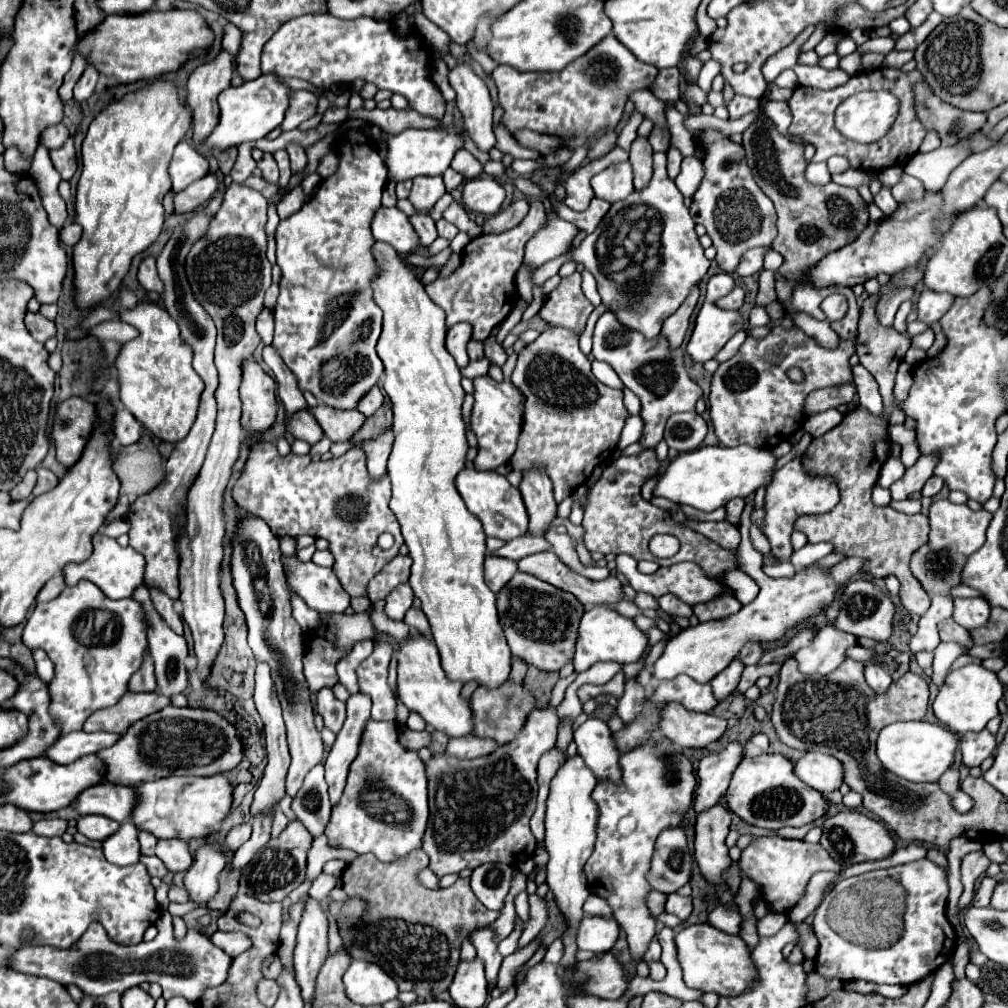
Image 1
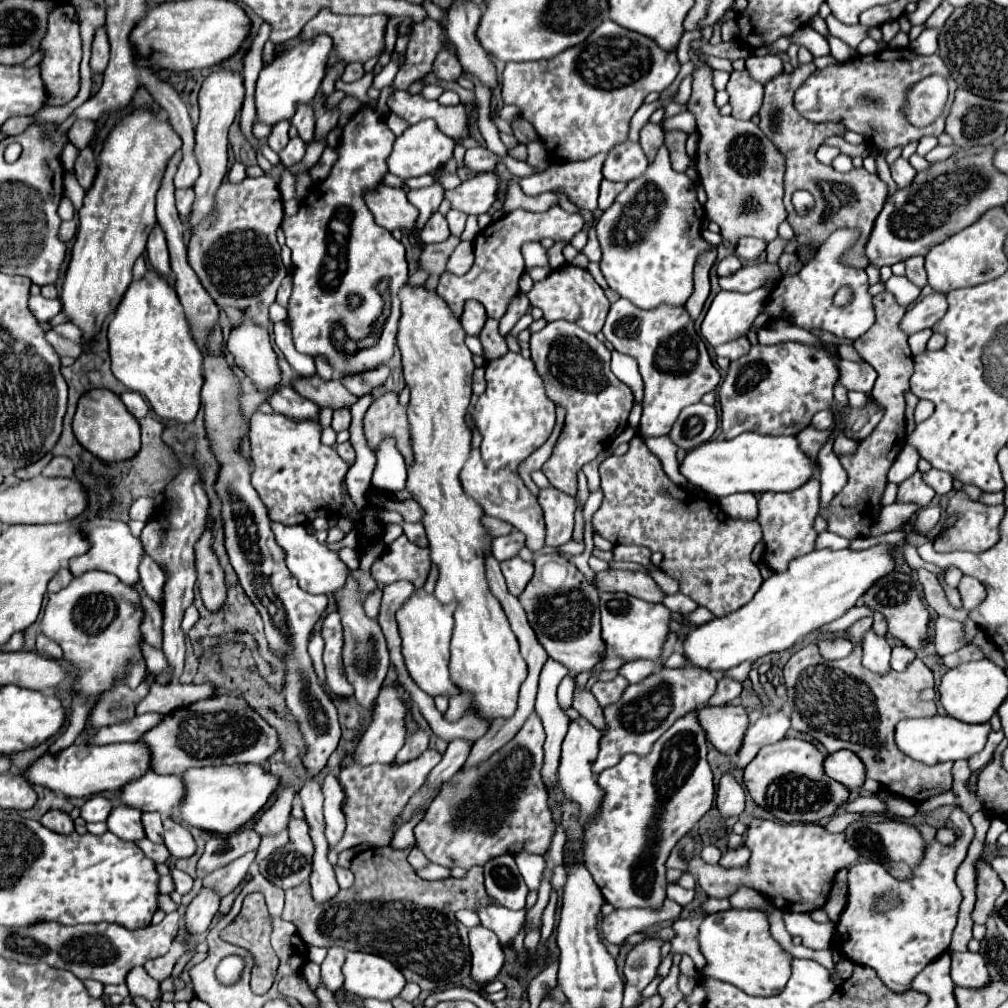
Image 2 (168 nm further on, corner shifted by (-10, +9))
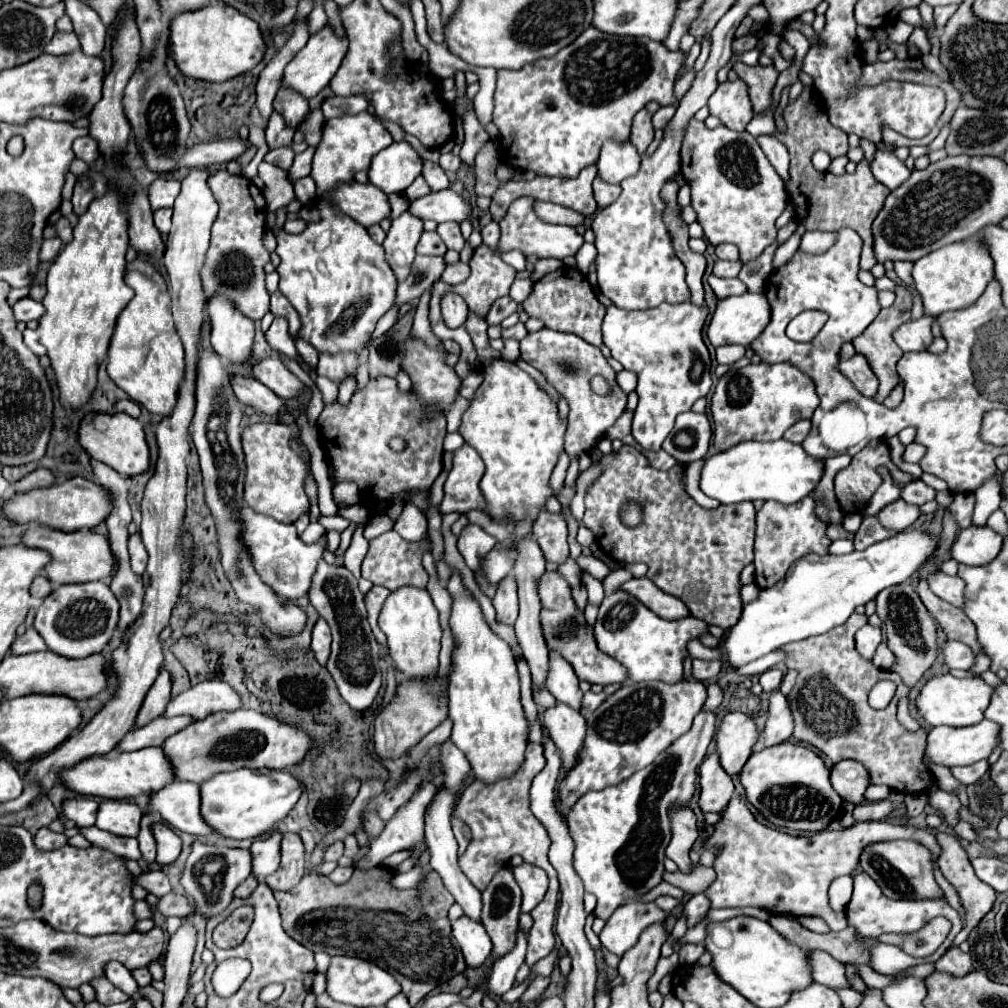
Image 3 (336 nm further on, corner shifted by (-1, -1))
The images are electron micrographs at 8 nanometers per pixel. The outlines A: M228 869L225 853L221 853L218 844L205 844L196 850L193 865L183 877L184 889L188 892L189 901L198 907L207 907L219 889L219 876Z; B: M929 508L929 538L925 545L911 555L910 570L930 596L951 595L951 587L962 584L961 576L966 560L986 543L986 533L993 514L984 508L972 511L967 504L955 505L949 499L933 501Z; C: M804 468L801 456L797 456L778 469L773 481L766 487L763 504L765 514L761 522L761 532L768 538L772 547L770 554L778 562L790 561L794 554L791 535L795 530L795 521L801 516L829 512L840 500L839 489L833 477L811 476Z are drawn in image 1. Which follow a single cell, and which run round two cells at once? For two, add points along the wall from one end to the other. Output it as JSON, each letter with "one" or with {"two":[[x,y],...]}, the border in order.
{"A":"one","B":"one","C":"one"}

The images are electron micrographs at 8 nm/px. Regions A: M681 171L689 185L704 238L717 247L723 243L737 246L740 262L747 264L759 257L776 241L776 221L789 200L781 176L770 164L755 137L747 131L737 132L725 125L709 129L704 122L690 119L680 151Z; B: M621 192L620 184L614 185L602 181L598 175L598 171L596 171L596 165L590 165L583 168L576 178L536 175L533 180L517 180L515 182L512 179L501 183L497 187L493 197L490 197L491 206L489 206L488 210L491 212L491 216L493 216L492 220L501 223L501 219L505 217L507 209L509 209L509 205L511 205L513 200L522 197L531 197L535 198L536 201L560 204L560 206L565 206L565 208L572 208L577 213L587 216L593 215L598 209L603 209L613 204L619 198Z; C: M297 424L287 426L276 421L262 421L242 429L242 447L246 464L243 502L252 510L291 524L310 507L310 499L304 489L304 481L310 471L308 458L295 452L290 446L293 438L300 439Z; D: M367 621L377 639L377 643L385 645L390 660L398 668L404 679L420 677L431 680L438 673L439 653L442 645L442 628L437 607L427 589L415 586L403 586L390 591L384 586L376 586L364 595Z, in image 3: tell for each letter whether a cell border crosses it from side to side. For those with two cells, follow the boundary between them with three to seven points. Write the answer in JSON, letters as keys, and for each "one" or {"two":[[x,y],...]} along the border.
{"A":"one","B":{"two":[[597,174],[593,178],[591,186],[598,208]]},"C":"one","D":{"two":[[391,591],[384,600],[377,617],[378,627],[385,636],[385,645]]}}

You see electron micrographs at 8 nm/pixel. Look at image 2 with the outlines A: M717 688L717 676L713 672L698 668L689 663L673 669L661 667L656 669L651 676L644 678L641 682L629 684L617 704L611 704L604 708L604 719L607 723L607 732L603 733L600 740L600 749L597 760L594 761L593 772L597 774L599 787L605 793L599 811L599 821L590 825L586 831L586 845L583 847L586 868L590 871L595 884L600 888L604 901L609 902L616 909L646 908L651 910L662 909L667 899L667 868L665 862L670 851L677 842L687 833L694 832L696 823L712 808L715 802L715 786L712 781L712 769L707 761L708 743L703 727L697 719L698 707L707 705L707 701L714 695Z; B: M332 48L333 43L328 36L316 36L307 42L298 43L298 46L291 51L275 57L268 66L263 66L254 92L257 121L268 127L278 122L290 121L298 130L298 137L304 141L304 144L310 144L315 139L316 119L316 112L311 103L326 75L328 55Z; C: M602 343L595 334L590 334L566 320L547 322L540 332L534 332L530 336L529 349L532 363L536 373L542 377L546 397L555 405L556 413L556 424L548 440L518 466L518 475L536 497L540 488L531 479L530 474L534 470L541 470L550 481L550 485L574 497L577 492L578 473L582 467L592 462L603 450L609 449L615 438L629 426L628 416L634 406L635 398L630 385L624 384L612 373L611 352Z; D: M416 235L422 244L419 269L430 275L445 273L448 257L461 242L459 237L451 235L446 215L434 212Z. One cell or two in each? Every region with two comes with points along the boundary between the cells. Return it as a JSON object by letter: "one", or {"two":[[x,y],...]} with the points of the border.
{"A":{"two":[[694,711],[682,715],[644,755],[626,753],[614,765],[606,767],[597,775]]},"B":{"two":[[310,104],[300,103],[295,108],[292,117],[288,120]]},"C":{"two":[[555,407],[560,406],[565,411],[563,425],[541,469]]},"D":{"two":[[451,235],[442,241],[422,244]]}}

